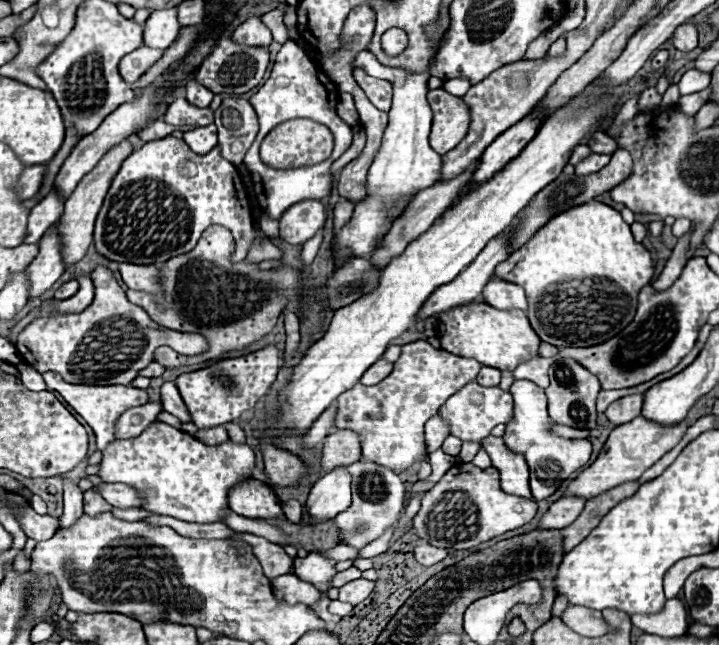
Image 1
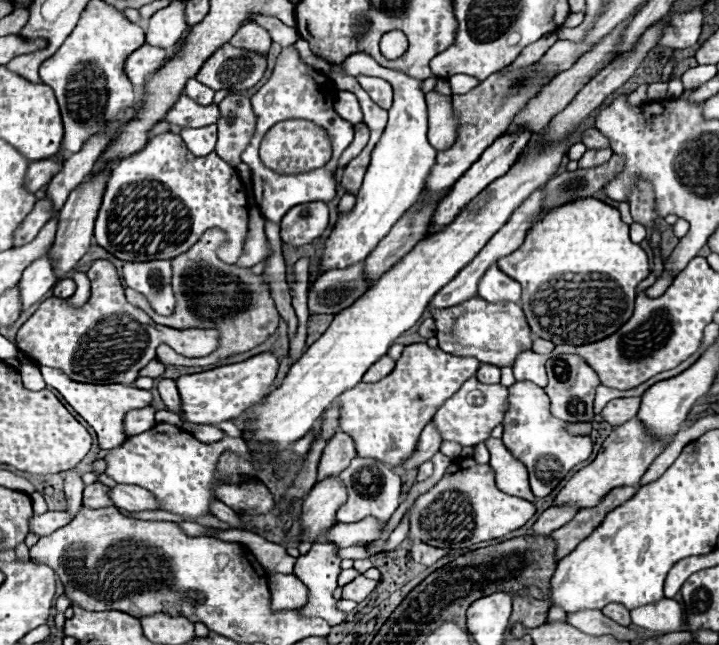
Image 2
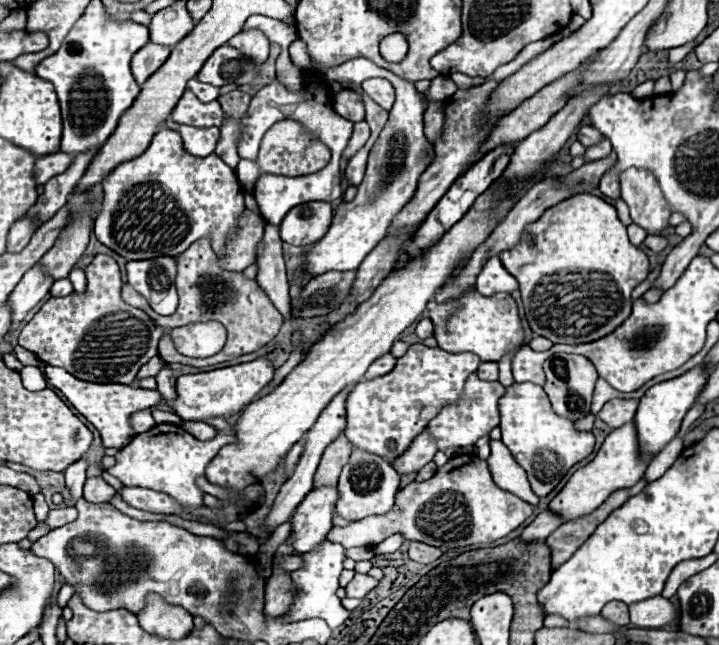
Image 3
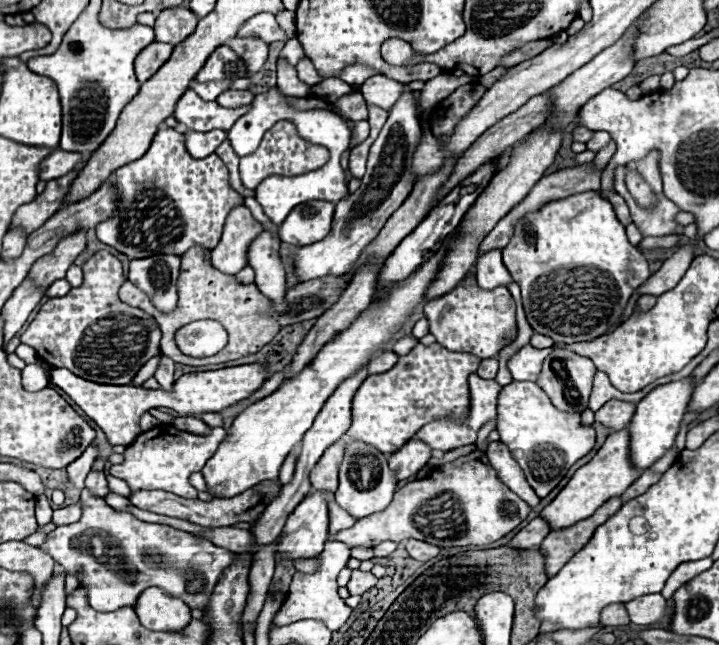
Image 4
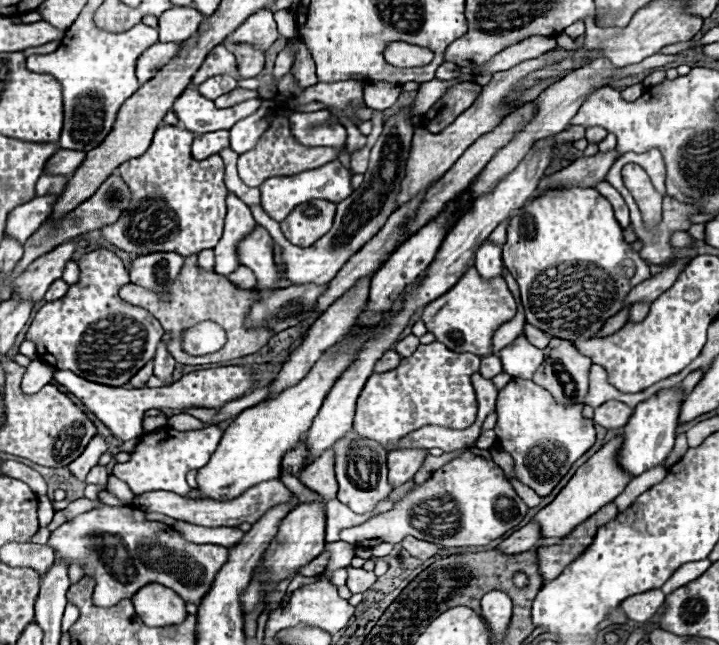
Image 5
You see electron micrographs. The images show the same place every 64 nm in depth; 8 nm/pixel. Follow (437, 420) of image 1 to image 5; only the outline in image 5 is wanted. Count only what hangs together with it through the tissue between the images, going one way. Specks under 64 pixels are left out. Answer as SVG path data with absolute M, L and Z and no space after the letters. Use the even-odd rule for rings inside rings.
M394 450L388 452L388 478L392 488L412 480L426 458L426 450Z

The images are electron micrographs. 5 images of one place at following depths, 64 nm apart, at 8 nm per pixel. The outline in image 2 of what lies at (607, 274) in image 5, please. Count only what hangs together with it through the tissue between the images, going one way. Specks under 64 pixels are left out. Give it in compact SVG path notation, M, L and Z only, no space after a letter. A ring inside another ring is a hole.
M578 198L578 202L568 202L566 206L558 206L558 210L550 210L542 222L536 222L528 230L524 244L516 252L502 260L498 258L498 266L522 284L522 302L526 302L524 314L530 330L554 344L572 346L598 342L628 322L634 312L636 286L650 274L648 256L638 244L630 242L628 224L620 220L620 212L596 198Z

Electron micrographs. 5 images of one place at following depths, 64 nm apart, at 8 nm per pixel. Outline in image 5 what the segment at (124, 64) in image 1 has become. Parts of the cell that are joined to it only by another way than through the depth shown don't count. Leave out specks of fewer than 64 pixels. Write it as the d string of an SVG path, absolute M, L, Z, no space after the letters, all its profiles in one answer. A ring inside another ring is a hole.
M158 42L158 44L150 46L150 48L138 58L138 62L136 62L136 76L138 76L138 80L144 84L144 82L148 82L150 78L154 78L154 74L158 74L158 70L160 70L162 66L166 66L166 62L170 62L170 60L178 54L180 46L182 46L182 44L178 44L178 42L168 42L168 44Z

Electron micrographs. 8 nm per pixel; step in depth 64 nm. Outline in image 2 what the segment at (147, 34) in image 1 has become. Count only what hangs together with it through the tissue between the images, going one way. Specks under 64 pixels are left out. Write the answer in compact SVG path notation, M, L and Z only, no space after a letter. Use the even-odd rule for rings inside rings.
M172 2L170 6L158 10L150 18L150 24L146 28L148 44L160 46L166 50L172 50L178 44L182 34L190 30L190 26L186 26L186 16L184 16L182 6L184 2Z

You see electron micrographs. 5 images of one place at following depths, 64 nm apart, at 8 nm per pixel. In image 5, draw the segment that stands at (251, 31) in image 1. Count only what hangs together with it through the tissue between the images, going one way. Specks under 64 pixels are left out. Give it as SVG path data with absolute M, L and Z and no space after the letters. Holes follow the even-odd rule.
M234 44L232 52L238 62L238 80L256 78L264 68L264 52L248 46L248 44Z

